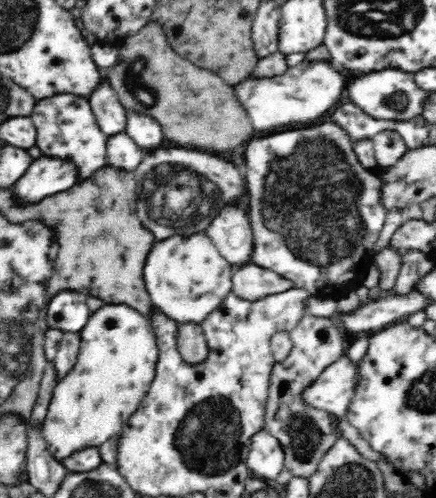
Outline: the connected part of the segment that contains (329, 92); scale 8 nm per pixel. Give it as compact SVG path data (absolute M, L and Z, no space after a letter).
M306 59L302 63L288 67L284 74L272 78L256 79L252 76L233 88L238 100L245 105L251 123L256 130L272 130L288 124L310 124L330 110L336 104L346 101L348 76L334 70L330 62Z

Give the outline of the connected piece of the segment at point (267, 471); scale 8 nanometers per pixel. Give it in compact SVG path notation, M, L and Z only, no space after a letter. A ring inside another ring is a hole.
M266 428L258 430L250 438L247 465L263 480L274 480L284 469L284 451L279 441Z

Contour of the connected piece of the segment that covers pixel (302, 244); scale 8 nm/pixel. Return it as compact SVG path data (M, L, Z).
M324 122L312 128L300 128L300 130L290 130L290 132L280 132L280 134L272 134L266 138L258 138L252 140L244 152L244 160L240 160L244 172L246 172L246 180L248 180L248 189L250 189L250 200L248 200L247 215L252 224L252 233L254 233L254 250L251 262L277 272L284 278L293 280L296 288L306 288L310 295L326 296L329 291L342 290L347 286L348 293L356 291L358 286L362 284L366 276L368 266L372 261L374 253L374 244L380 240L380 234L384 230L386 222L386 213L379 202L379 179L373 174L372 170L368 170L360 166L358 156L352 150L352 144L348 140L346 132L342 128L338 128L332 122Z

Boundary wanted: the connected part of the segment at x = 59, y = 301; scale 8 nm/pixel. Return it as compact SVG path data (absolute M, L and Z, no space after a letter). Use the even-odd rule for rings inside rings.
M79 291L58 292L48 304L46 324L49 329L65 332L80 332L90 318L87 297Z

